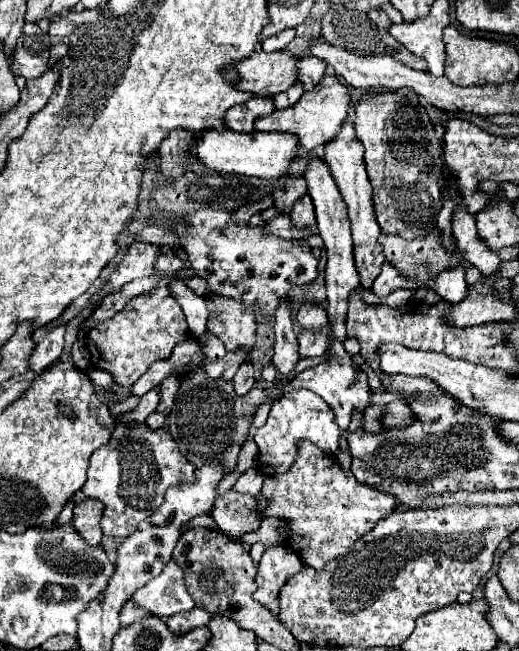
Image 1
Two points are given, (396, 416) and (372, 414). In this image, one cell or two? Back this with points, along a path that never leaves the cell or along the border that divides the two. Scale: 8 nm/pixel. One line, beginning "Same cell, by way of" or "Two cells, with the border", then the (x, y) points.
Two cells, with the border (383, 429), (382, 415), (386, 411), (386, 406)

